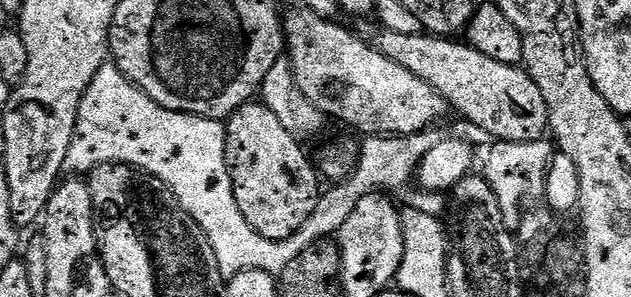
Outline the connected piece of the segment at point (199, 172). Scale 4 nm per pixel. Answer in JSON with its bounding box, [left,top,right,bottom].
[63,61,449,277]

